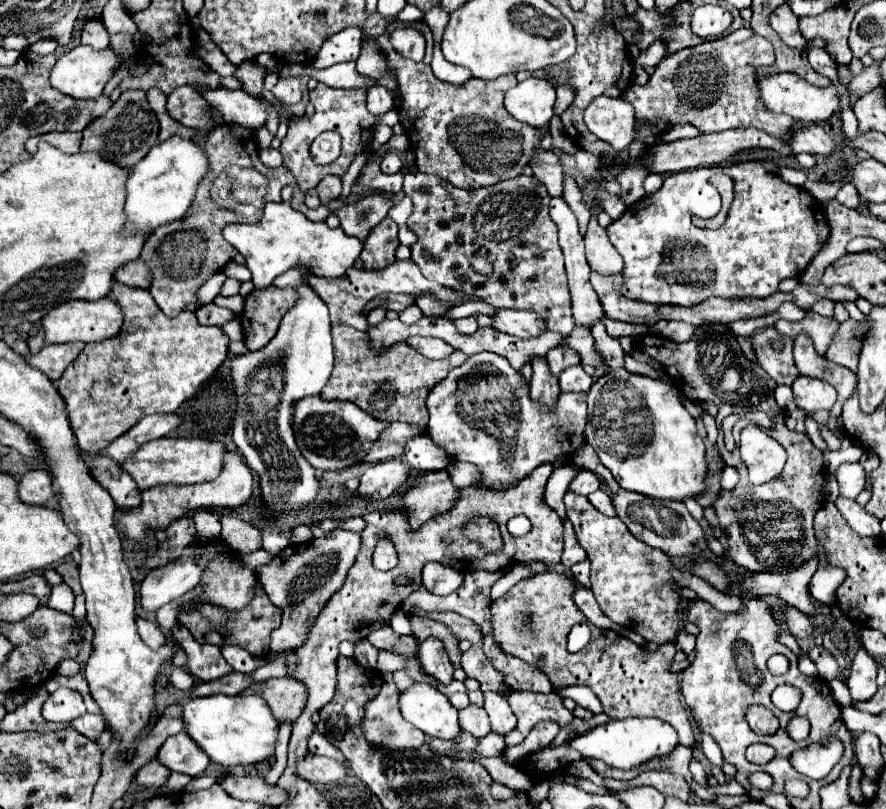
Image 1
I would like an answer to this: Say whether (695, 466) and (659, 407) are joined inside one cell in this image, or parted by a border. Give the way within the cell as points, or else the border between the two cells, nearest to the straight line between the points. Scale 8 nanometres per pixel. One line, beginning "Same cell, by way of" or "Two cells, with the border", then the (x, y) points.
Same cell, by way of (697, 462)

